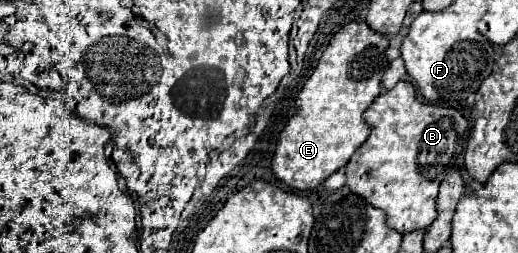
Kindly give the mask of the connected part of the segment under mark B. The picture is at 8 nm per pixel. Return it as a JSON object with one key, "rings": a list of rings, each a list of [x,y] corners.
{"rings":[[[399,81],[393,89],[381,93],[369,105],[363,117],[373,127],[373,131],[367,141],[353,153],[345,167],[347,185],[353,193],[365,197],[373,207],[383,209],[387,213],[387,223],[393,229],[401,233],[427,229],[435,221],[435,199],[439,195],[439,183],[445,179],[449,167],[459,163],[459,157],[463,157],[463,151],[467,149],[467,139],[471,133],[469,119],[459,109],[425,103],[409,81]]]}

